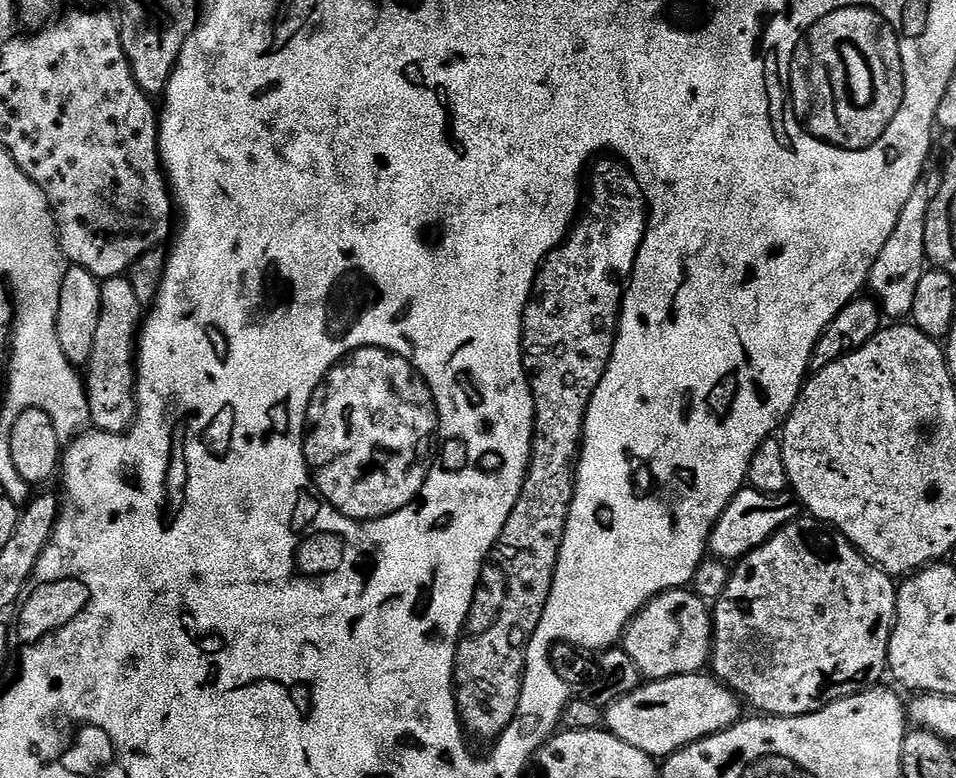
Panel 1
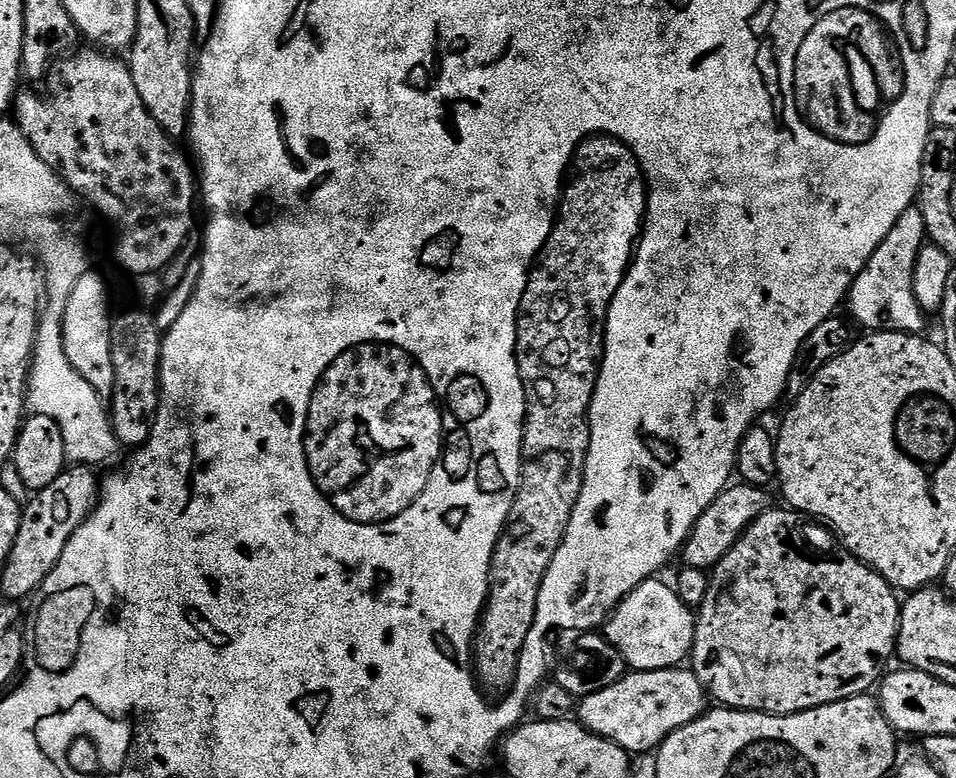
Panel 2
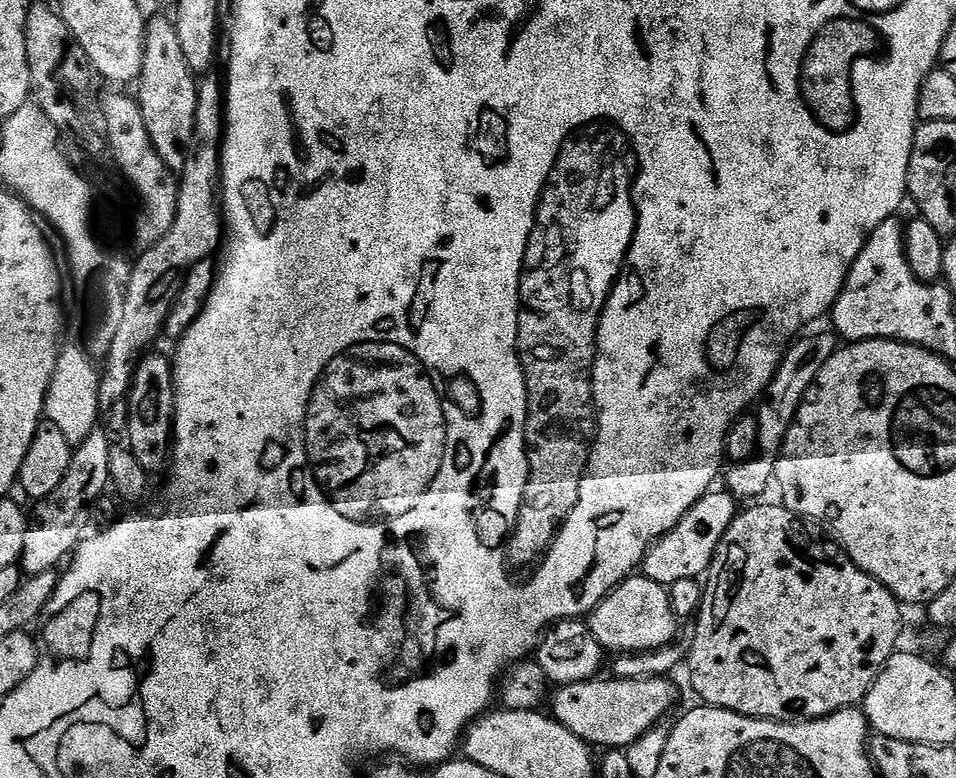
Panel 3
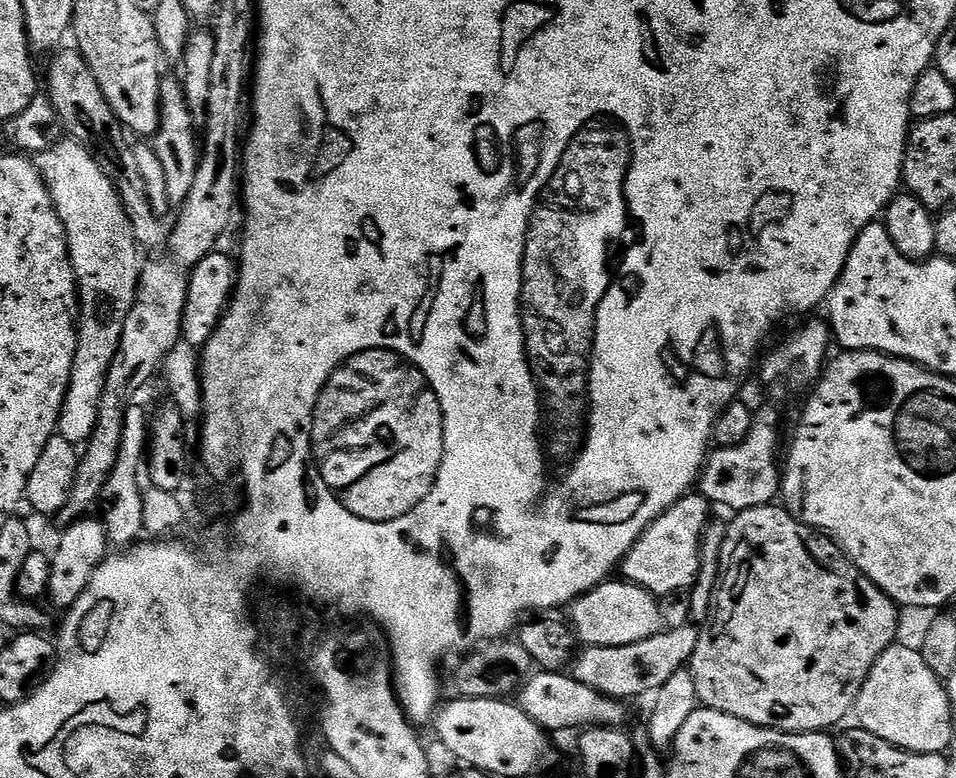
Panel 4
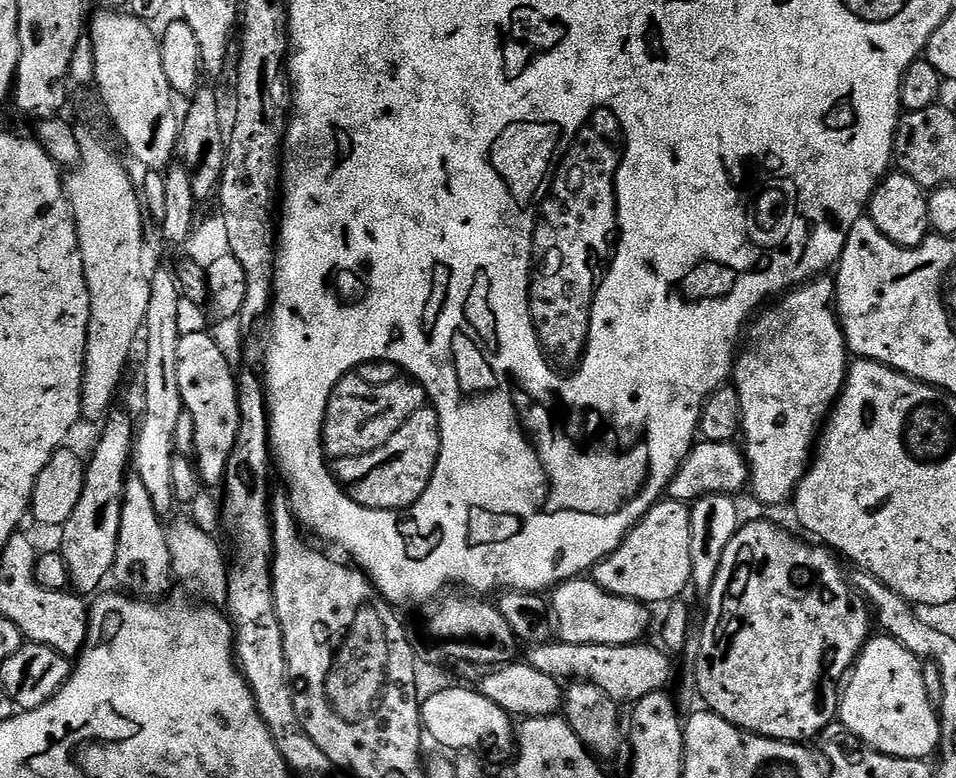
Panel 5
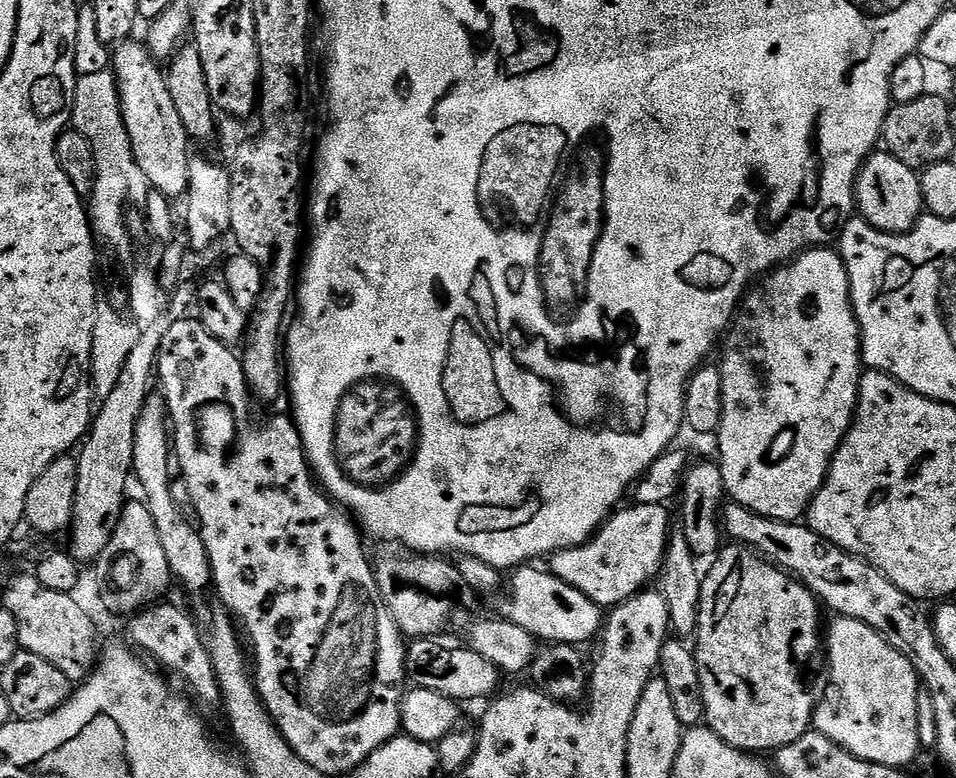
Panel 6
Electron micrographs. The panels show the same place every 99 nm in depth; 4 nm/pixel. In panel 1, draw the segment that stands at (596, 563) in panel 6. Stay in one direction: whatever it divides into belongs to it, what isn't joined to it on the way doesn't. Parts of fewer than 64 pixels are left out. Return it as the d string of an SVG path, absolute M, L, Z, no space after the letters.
M751 486L741 488L712 525L712 532L708 535L707 551L725 562L739 560L793 519L792 512L788 509L791 504L794 504L794 496L788 490L778 494L766 494L754 490Z

